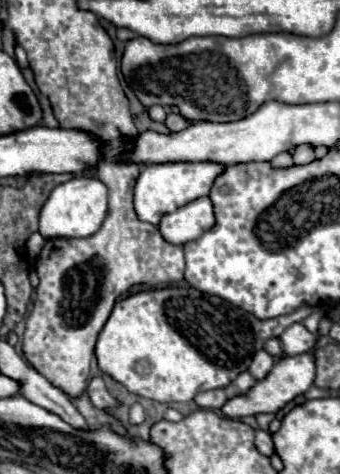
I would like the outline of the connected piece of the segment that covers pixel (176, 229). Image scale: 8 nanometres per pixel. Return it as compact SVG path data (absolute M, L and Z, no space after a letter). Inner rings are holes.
M198 198L196 202L190 202L188 206L182 206L172 214L164 214L164 218L158 224L158 230L166 242L184 246L186 242L200 238L212 226L212 202L210 198Z

